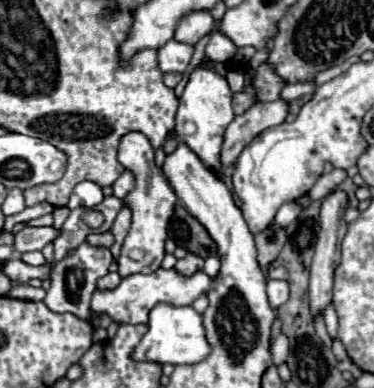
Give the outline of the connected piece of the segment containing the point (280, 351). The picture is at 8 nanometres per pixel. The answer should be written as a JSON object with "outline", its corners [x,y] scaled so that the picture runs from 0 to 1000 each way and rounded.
{"outline":[[[749,858],[727,889],[727,930],[733,941],[749,941],[765,930],[765,910],[775,910],[770,899],[770,869],[759,858]]]}

